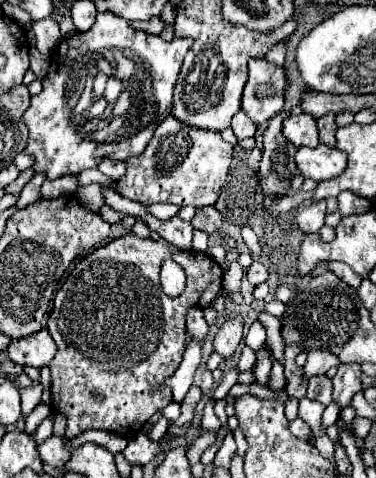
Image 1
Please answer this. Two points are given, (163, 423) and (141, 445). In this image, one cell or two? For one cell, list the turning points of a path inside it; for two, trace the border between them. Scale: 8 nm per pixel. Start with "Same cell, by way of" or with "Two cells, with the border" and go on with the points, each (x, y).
Two cells, with the border (143, 431), (144, 434), (147, 435), (148, 438), (154, 442), (159, 442), (163, 438)

